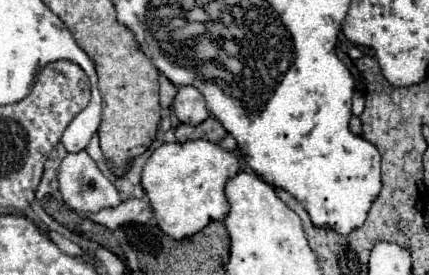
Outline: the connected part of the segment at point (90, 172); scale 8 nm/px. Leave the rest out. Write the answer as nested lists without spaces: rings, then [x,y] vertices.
[[[82,150],[76,154],[68,154],[58,170],[58,182],[60,182],[60,192],[64,196],[64,202],[74,208],[76,212],[98,212],[102,208],[116,208],[122,202],[122,194],[114,188],[114,184],[102,176],[94,160]]]

